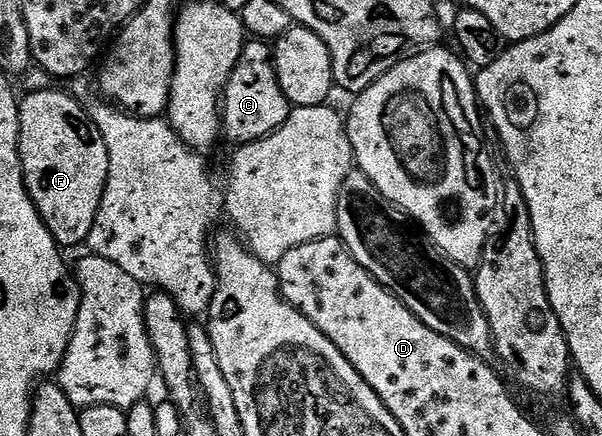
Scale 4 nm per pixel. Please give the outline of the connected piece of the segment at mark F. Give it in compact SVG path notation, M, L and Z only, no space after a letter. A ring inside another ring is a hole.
M56 90L30 91L19 100L20 160L28 195L34 201L46 229L50 229L54 241L61 248L68 249L79 243L80 246L87 244L90 229L94 229L94 221L98 217L98 209L102 205L102 197L108 184L110 157L106 141L92 123L85 104L67 90Z

